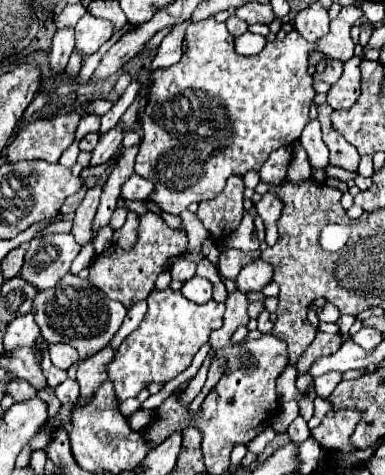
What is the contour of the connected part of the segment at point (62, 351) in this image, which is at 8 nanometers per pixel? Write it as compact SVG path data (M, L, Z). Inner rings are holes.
M48 344L48 352L52 358L52 364L60 370L68 370L72 364L78 362L78 352L74 352L74 348L70 344Z

